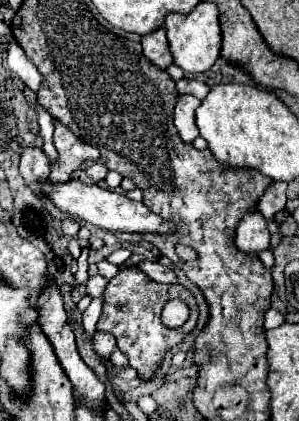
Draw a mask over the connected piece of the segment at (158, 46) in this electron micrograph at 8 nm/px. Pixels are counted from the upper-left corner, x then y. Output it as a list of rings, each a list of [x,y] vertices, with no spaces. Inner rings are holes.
[[[159,28],[147,36],[141,38],[141,46],[143,46],[143,54],[149,62],[153,62],[159,68],[167,68],[173,60],[171,60],[171,52],[169,52],[169,44],[167,44],[167,36],[165,30]]]

